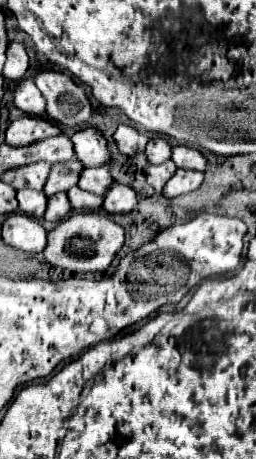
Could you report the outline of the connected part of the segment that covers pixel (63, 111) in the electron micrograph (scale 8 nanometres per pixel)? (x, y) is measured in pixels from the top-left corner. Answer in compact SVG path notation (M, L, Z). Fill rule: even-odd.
M42 69L34 75L34 83L46 99L46 115L66 127L82 127L92 117L90 101L80 85L76 85L68 75Z

